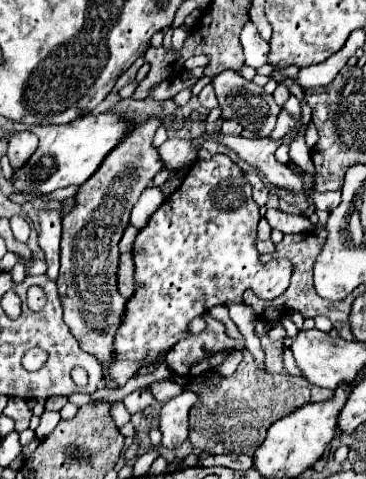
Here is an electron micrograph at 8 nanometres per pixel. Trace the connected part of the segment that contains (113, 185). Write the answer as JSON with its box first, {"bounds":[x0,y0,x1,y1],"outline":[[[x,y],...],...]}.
{"bounds":[57,119,163,389],"outline":[[[149,119],[147,123],[137,125],[123,139],[123,143],[109,153],[91,181],[81,185],[81,191],[75,195],[77,205],[63,217],[61,271],[57,277],[57,289],[63,301],[63,319],[73,337],[79,341],[81,349],[91,353],[101,363],[103,379],[107,381],[109,389],[119,387],[117,381],[109,375],[109,365],[115,361],[113,341],[119,329],[119,321],[123,321],[123,305],[127,303],[127,299],[121,297],[115,281],[121,255],[119,241],[125,227],[129,225],[129,215],[139,195],[163,169],[157,149],[151,147],[159,125],[159,119]]]}

